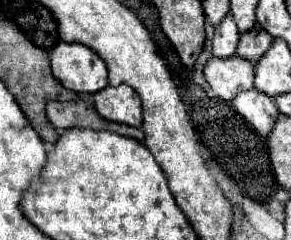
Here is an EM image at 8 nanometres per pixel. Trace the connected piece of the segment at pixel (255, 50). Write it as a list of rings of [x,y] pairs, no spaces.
[[[256,25],[252,31],[248,31],[240,37],[236,53],[240,57],[244,57],[246,61],[256,63],[256,61],[260,61],[260,55],[270,49],[270,45],[272,45],[272,37],[268,37],[268,33],[262,31],[260,25]]]

